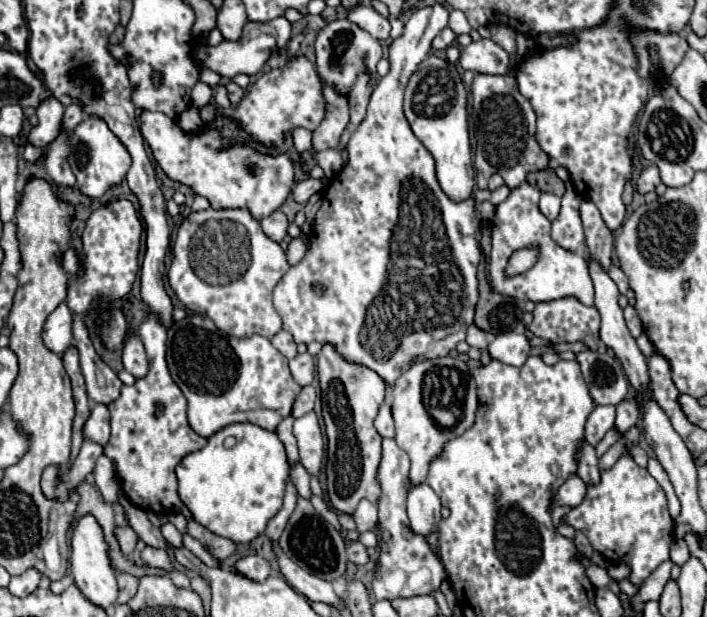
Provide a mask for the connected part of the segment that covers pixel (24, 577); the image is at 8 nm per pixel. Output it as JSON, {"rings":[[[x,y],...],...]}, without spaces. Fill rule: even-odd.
{"rings":[[[30,567],[30,569],[24,571],[22,575],[12,577],[8,589],[10,589],[10,593],[16,595],[16,597],[26,597],[26,595],[30,595],[30,593],[38,587],[40,577],[42,577],[42,573],[40,573],[38,569],[34,569],[34,567]]]}

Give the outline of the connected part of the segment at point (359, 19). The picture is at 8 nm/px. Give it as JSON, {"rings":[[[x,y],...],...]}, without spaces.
{"rings":[[[356,5],[356,7],[348,9],[346,19],[356,23],[360,29],[368,31],[374,39],[386,39],[390,33],[390,21],[384,19],[380,13],[376,13],[372,7]]]}

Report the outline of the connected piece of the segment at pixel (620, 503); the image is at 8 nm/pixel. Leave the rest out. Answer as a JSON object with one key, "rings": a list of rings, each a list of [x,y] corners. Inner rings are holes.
{"rings":[[[622,455],[610,469],[600,471],[600,483],[588,485],[584,501],[562,515],[560,521],[582,531],[594,551],[602,553],[606,559],[626,563],[630,567],[628,579],[636,587],[670,557],[674,521],[666,507],[664,489],[646,469],[638,467],[630,455]]]}

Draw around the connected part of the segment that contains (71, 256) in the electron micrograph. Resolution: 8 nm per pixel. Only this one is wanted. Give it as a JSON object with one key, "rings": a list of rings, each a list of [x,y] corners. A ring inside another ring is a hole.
{"rings":[[[70,247],[70,249],[64,253],[62,265],[64,265],[66,273],[70,273],[70,275],[78,275],[78,273],[80,273],[80,259],[78,259],[78,253],[76,253],[74,247]]]}

